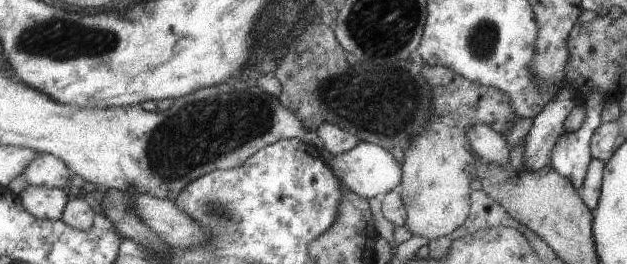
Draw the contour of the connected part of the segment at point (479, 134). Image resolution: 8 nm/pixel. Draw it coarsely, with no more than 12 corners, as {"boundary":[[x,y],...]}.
{"boundary":[[477,123],[467,137],[474,156],[484,164],[509,160],[505,138]]}

